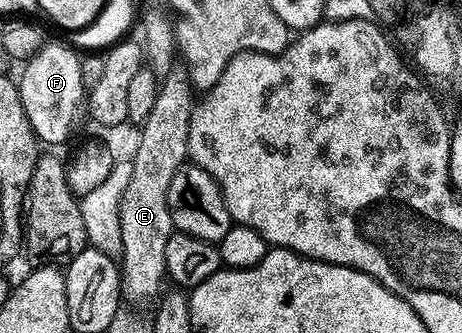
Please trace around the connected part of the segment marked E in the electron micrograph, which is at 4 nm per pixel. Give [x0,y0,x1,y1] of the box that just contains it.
[120,71,196,305]

